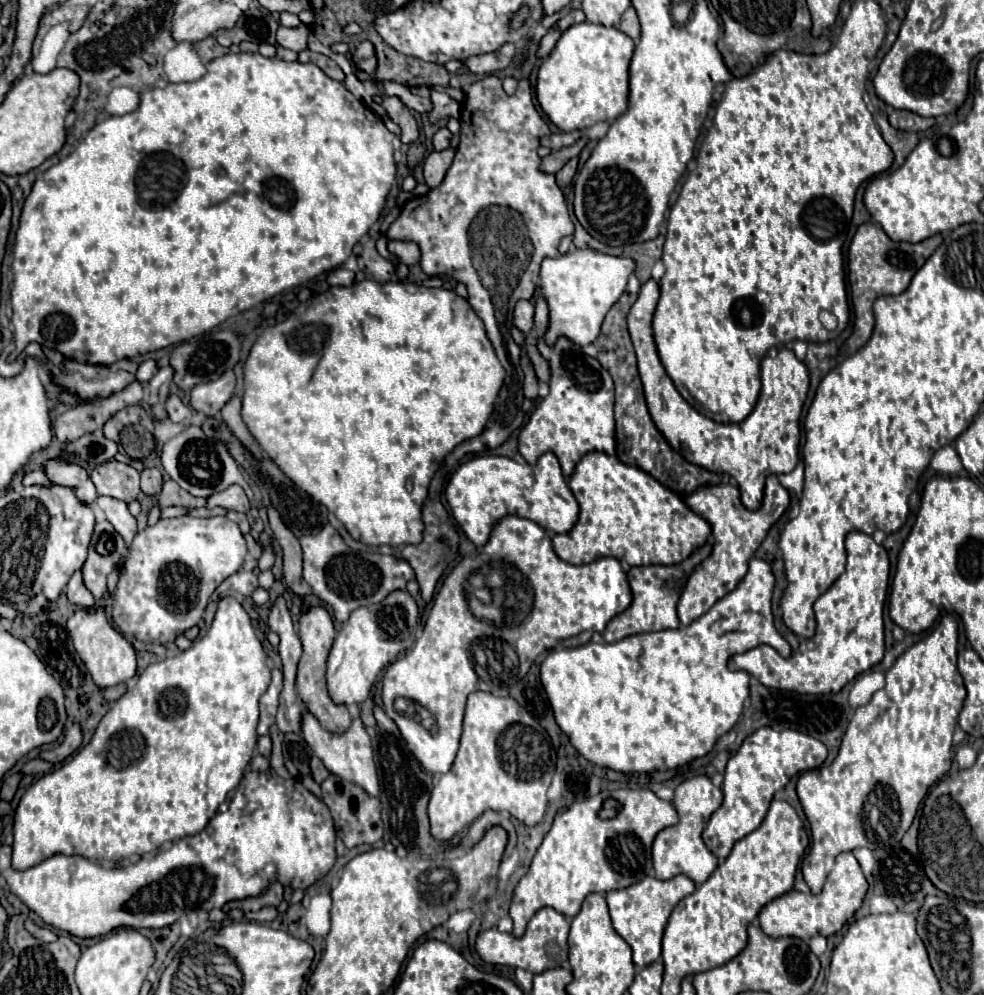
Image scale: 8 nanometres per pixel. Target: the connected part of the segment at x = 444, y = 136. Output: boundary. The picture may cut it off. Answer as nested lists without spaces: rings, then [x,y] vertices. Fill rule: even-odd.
[[[446,127],[438,129],[436,135],[434,135],[434,149],[436,149],[436,151],[444,151],[444,149],[448,149],[450,139],[452,139],[452,133],[450,133]]]

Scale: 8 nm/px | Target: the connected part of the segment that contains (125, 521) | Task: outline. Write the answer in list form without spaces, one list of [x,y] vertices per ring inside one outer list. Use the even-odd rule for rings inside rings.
[[[98,497],[96,505],[104,511],[106,519],[112,523],[112,527],[124,537],[126,545],[130,545],[132,537],[136,535],[136,519],[130,515],[126,503],[112,499],[112,497]]]

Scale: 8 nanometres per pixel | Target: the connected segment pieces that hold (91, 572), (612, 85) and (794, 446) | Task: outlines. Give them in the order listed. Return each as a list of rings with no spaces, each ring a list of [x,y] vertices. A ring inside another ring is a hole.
[[[110,525],[98,527],[98,531],[96,531],[96,535],[94,535],[94,541],[92,541],[90,549],[88,549],[88,559],[86,559],[84,567],[82,567],[82,573],[84,573],[84,585],[86,585],[86,589],[88,589],[96,599],[102,599],[102,597],[108,593],[108,589],[106,589],[106,579],[108,579],[108,575],[118,567],[120,557],[122,557],[124,549],[126,549],[126,545],[120,541],[120,538],[117,533],[110,531]],[[106,529],[108,529],[108,533],[112,533],[112,541],[114,541],[112,545],[114,545],[114,549],[112,549],[108,555],[100,555],[100,553],[96,551],[96,543],[98,543],[98,539],[102,537],[102,533],[106,533]]]
[[[588,21],[568,27],[538,71],[536,99],[542,111],[560,131],[614,121],[628,109],[628,67],[632,53],[634,41],[614,27],[606,29]]]
[[[648,279],[642,283],[636,303],[628,313],[628,331],[632,327],[632,343],[638,357],[638,371],[644,385],[648,411],[660,429],[660,433],[672,445],[682,443],[682,453],[694,465],[710,469],[714,473],[728,473],[736,479],[742,503],[754,511],[762,503],[764,481],[768,475],[780,475],[794,471],[798,463],[800,443],[800,413],[808,393],[808,369],[796,355],[782,347],[776,357],[764,357],[760,365],[761,390],[754,411],[740,423],[716,423],[706,415],[698,413],[688,401],[676,391],[672,379],[666,375],[652,337],[652,315],[660,297],[656,281]]]

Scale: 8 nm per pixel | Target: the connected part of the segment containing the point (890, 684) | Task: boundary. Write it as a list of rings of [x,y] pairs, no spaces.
[[[944,615],[926,639],[908,647],[886,671],[886,687],[876,691],[870,703],[854,711],[836,759],[828,767],[818,767],[800,775],[796,791],[812,829],[812,847],[801,861],[802,875],[812,893],[820,893],[838,853],[852,851],[856,847],[874,849],[876,843],[898,843],[912,825],[918,805],[926,797],[928,789],[950,769],[952,733],[966,699],[966,687],[956,669],[956,647],[958,625],[952,615]]]

